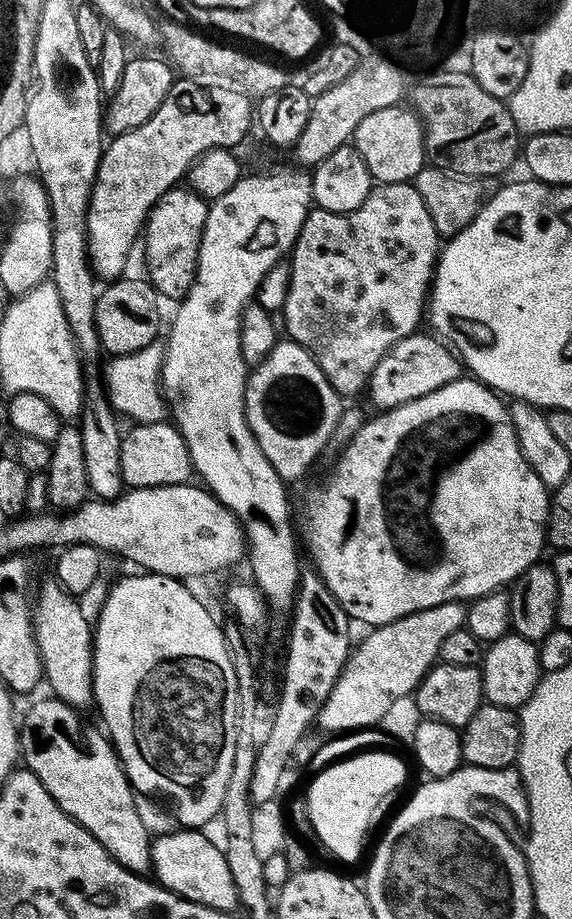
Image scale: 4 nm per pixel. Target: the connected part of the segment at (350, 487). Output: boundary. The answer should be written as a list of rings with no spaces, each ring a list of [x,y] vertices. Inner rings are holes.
[[[461,378],[450,382],[450,386],[442,386],[442,390],[434,390],[434,394],[426,394],[422,398],[414,398],[414,402],[381,411],[373,420],[372,417],[365,419],[362,430],[358,430],[343,452],[335,457],[336,465],[325,478],[324,485],[309,494],[304,504],[303,543],[304,540],[308,543],[308,552],[316,563],[313,564],[315,572],[326,582],[326,586],[330,586],[330,594],[338,598],[342,610],[346,610],[353,621],[361,620],[368,624],[366,626],[377,626],[451,600],[471,602],[477,596],[511,585],[531,564],[543,557],[540,555],[546,549],[550,489],[544,485],[542,478],[538,478],[538,474],[534,474],[534,470],[530,470],[526,458],[522,458],[509,405],[503,402],[497,393],[479,380]]]

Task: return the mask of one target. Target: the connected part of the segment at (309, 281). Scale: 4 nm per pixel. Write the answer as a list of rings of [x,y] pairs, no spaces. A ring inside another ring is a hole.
[[[405,182],[403,184],[382,184],[377,183],[375,187],[372,189],[372,193],[366,198],[366,202],[362,202],[362,206],[358,206],[358,210],[350,210],[349,212],[327,212],[326,210],[322,210],[321,208],[313,207],[311,211],[308,213],[308,217],[306,218],[306,222],[302,226],[302,230],[298,234],[298,238],[296,239],[296,247],[292,249],[290,253],[290,267],[292,269],[292,277],[290,278],[290,290],[286,294],[286,302],[284,303],[284,307],[282,309],[282,317],[284,316],[284,324],[282,320],[282,328],[286,331],[287,339],[292,340],[296,344],[301,344],[302,347],[305,348],[307,352],[311,354],[314,358],[314,362],[318,362],[318,366],[322,370],[322,374],[326,374],[326,378],[330,382],[330,386],[334,386],[334,390],[337,394],[342,398],[348,398],[348,396],[352,396],[355,392],[363,393],[368,386],[368,379],[370,378],[370,374],[374,374],[374,366],[378,366],[378,362],[382,362],[382,358],[387,352],[392,349],[393,346],[396,345],[402,338],[406,338],[410,333],[417,331],[421,327],[422,321],[426,316],[426,301],[430,295],[430,285],[432,283],[432,277],[436,274],[436,262],[442,251],[442,237],[437,234],[434,230],[434,222],[430,218],[430,213],[426,210],[425,204],[422,203],[422,197],[418,194],[418,190],[416,189],[415,183]]]

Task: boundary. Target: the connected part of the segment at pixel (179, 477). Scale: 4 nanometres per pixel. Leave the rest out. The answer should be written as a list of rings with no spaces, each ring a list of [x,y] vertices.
[[[133,423],[131,427],[132,429],[129,432],[127,429],[120,438],[122,478],[128,488],[153,488],[189,483],[194,472],[190,450],[175,423]]]

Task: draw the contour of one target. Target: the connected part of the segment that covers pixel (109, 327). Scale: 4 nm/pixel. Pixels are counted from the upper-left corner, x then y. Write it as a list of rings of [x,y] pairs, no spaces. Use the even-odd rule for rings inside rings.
[[[124,276],[105,285],[96,297],[94,312],[95,330],[98,332],[101,349],[111,357],[129,356],[156,340],[161,335],[157,301],[156,288],[143,277]]]

